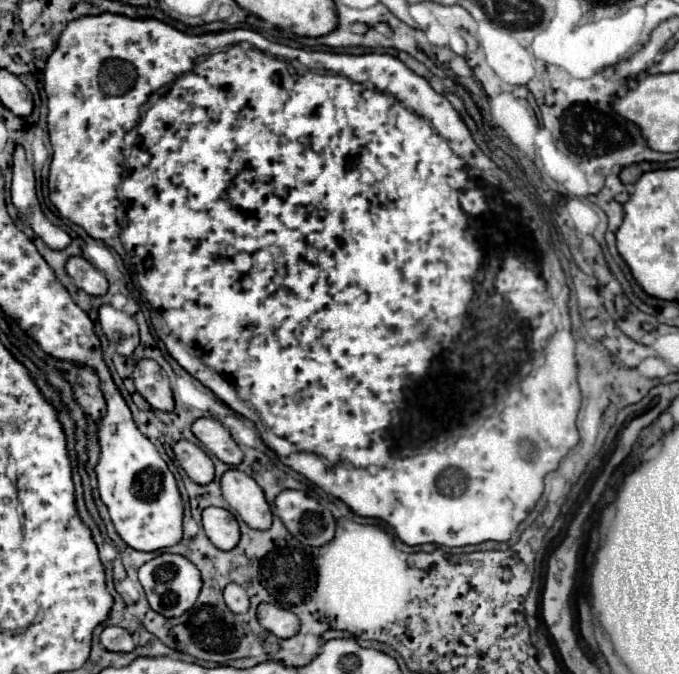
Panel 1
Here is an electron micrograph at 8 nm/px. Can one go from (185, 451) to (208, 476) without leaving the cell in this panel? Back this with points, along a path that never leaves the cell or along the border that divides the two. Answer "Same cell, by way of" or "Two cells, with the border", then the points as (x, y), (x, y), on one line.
Same cell, by way of (200, 459)

